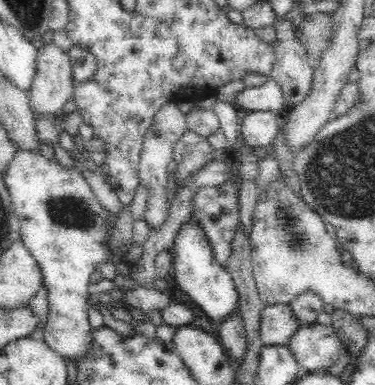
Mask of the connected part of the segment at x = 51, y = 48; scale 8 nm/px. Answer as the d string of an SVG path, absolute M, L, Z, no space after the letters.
M46 43L42 49L38 49L36 75L28 91L29 105L35 115L58 116L64 105L73 100L73 69L66 51L57 44Z

